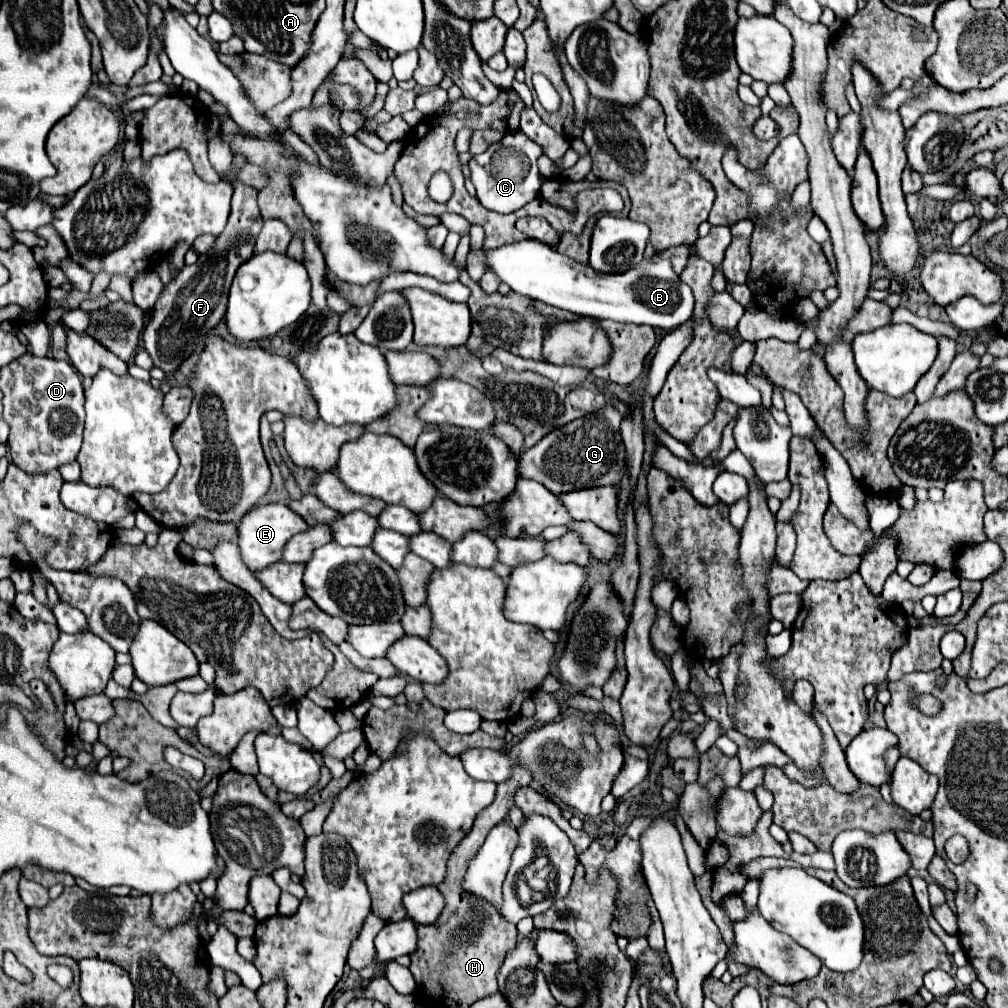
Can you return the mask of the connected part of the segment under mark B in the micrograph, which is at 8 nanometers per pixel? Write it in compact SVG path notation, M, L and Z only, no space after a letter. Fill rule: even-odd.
M536 240L508 244L484 254L488 270L496 272L498 278L506 282L514 292L556 306L560 310L568 310L572 314L674 330L682 326L694 312L694 294L690 286L680 282L680 276L674 274L668 260L660 260L654 256L644 258L638 268L632 268L628 272L600 274L594 268L578 264L572 258L558 254L554 248ZM640 272L646 272L646 278L640 276Z

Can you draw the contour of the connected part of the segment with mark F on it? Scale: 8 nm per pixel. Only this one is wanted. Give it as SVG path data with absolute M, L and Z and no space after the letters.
M234 182L232 212L224 232L216 240L216 246L206 254L200 254L196 264L184 266L174 276L174 280L164 286L160 298L154 304L154 314L144 328L142 338L146 352L154 360L154 366L162 368L166 374L178 370L178 366L198 348L206 334L214 330L214 326L224 318L232 278L238 266L254 254L254 244L262 228L256 192L256 188Z

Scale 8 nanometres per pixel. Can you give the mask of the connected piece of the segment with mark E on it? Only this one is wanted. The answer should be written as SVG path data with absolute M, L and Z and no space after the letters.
M266 504L266 506L256 506L252 508L244 518L242 522L238 524L238 546L242 550L242 560L246 562L246 566L254 572L258 570L264 570L266 566L274 564L274 562L280 562L282 558L282 550L286 546L286 542L302 532L302 530L308 530L310 526L296 514L292 512L286 504Z

